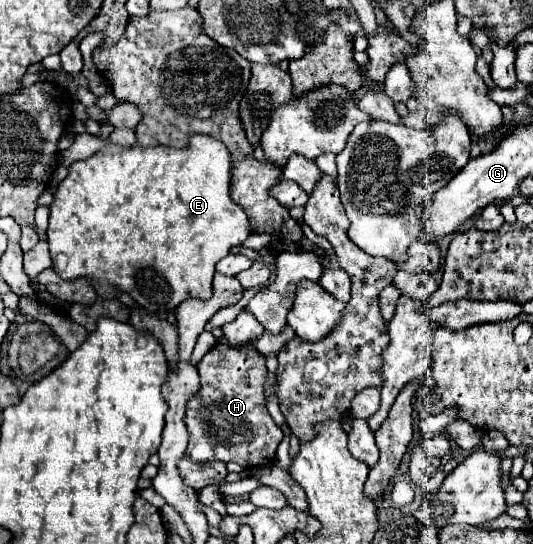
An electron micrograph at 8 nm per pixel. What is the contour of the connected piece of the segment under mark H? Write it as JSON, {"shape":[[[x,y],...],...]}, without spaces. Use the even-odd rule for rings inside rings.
{"shape":[[[216,343],[198,363],[198,373],[200,391],[188,401],[184,417],[190,435],[186,457],[198,463],[234,461],[244,469],[276,463],[276,449],[284,433],[266,409],[266,357],[252,345],[232,349],[226,343]]]}

